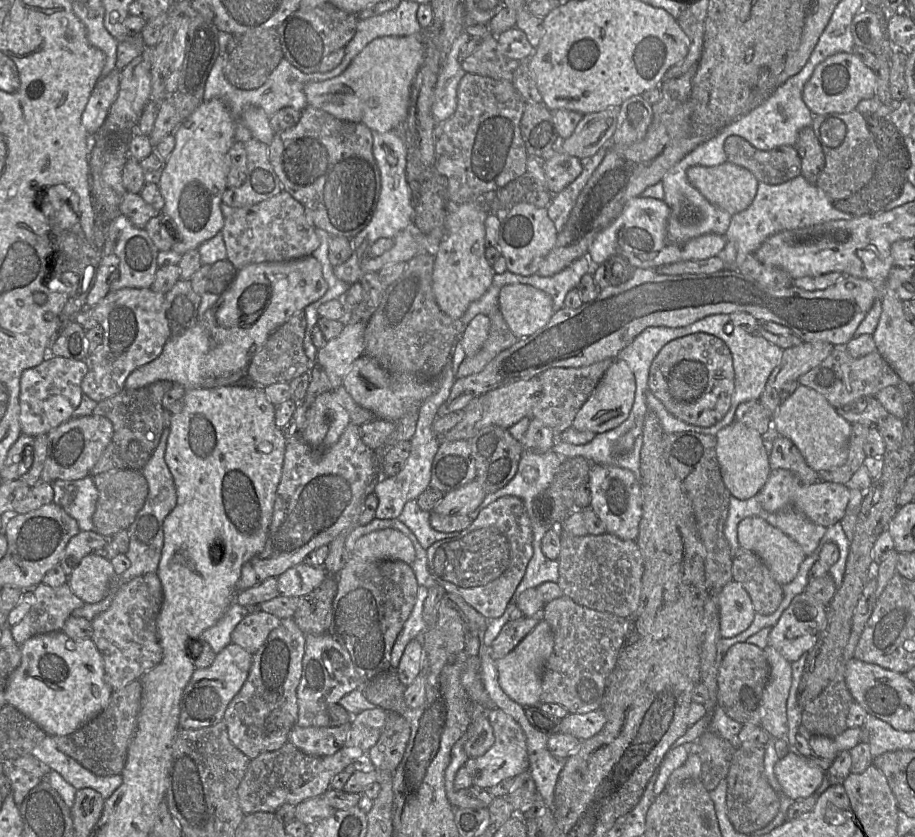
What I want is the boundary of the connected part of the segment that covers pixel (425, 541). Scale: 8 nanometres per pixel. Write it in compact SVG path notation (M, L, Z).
M409 500L405 503L398 519L413 532L424 549L439 540L458 535L458 532L444 533L435 530L430 524L429 517L430 512L422 510L416 500Z

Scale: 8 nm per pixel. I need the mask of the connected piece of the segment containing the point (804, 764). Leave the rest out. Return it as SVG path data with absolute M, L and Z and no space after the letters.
M789 751L774 767L782 791L793 801L815 794L824 781L826 772L811 757Z

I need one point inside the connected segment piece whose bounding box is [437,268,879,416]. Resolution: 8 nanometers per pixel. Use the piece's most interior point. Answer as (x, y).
(573, 338)

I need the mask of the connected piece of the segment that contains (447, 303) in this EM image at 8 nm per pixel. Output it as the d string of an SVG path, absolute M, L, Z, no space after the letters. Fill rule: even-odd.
M469 223L444 238L434 256L432 290L439 308L453 319L460 319L469 305L491 286L495 272L485 257L485 225Z

